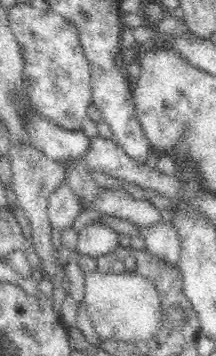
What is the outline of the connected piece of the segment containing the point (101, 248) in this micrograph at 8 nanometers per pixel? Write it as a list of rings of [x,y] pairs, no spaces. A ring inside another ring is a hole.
[[[92,222],[80,230],[77,250],[80,255],[85,254],[95,259],[112,254],[120,246],[120,239],[118,239],[117,234],[107,225],[101,226]]]

